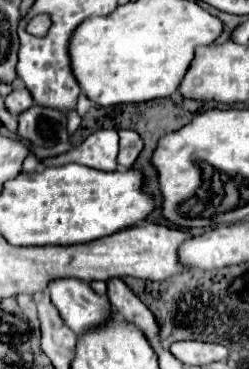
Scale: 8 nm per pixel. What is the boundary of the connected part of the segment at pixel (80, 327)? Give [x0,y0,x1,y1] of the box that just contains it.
[49,278,111,336]

